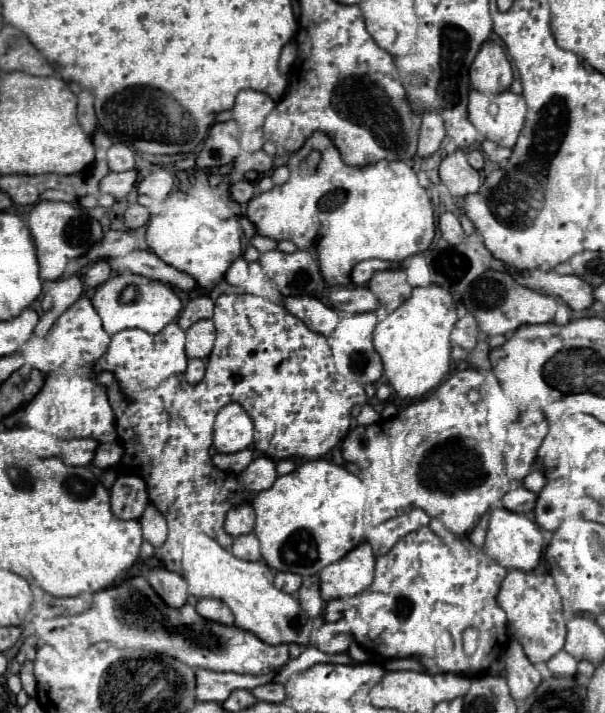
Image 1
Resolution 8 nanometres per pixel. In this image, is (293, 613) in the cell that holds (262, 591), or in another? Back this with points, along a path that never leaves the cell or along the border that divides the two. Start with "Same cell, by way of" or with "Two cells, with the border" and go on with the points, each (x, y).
Same cell, by way of (273, 608)

